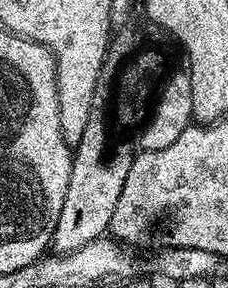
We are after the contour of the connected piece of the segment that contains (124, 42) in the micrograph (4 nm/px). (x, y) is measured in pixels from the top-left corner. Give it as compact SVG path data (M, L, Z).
M123 26L113 32L109 47L106 48L106 60L100 69L96 93L92 93L92 110L88 113L88 125L73 148L72 173L68 181L68 193L64 193L64 205L60 205L60 217L54 226L52 247L55 252L75 251L88 241L103 238L110 230L112 209L120 199L120 189L128 181L128 169L132 169L135 148L118 147L115 151L106 148L107 107L112 99L112 88L118 78L124 60L135 50L133 26Z

